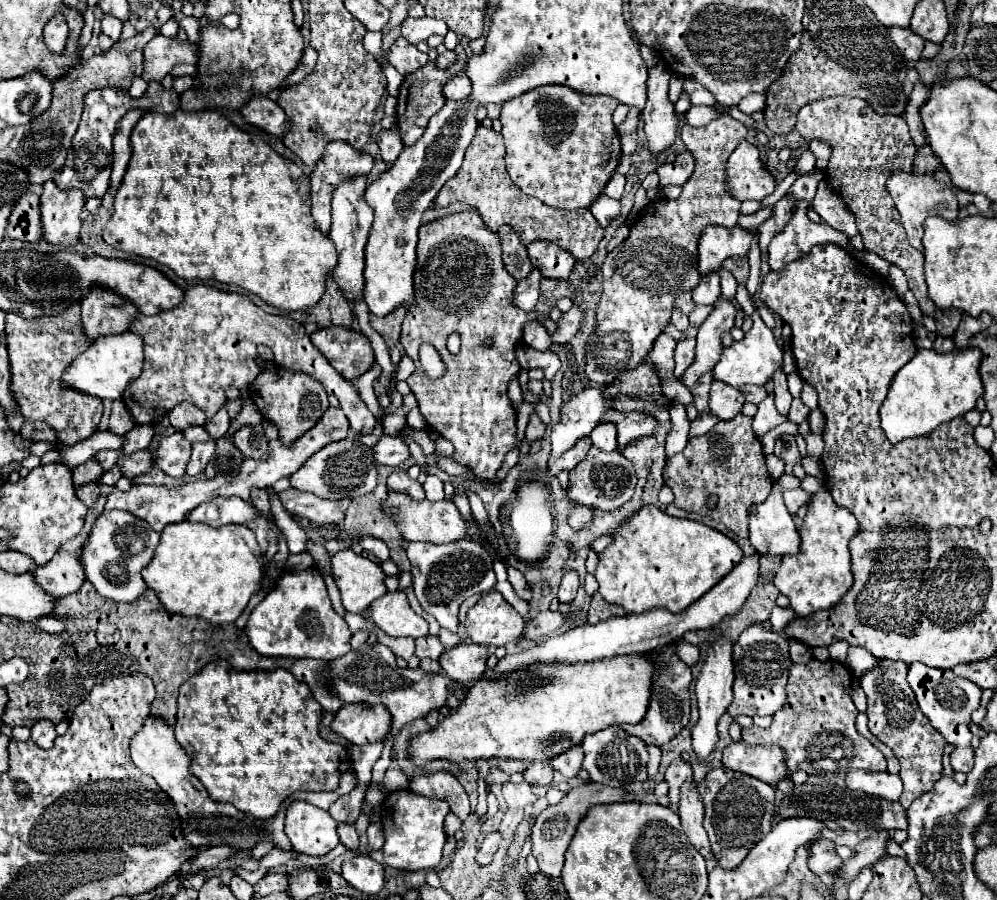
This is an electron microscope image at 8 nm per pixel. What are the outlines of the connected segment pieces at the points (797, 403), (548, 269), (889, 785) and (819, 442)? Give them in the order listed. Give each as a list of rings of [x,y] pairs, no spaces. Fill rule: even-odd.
[[[793,398],[793,404],[791,404],[791,412],[789,412],[789,420],[795,422],[795,424],[801,424],[809,418],[809,408],[801,402],[801,398]]]
[[[535,240],[527,250],[533,266],[539,268],[545,278],[567,278],[575,266],[573,254],[551,240]]]
[[[851,770],[851,774],[847,774],[847,786],[879,796],[879,798],[885,798],[889,802],[899,800],[901,790],[903,790],[903,782],[899,774],[865,772],[865,770]]]
[[[809,432],[809,434],[805,436],[805,440],[807,440],[807,454],[809,454],[811,458],[819,458],[821,452],[823,452],[823,438],[821,438],[819,434]]]

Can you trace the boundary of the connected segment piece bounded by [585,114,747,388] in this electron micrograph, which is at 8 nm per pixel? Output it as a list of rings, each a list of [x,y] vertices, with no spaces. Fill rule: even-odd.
[[[728,114],[717,116],[707,126],[701,126],[701,128],[683,126],[681,138],[683,138],[685,146],[689,148],[689,152],[695,156],[693,176],[683,186],[683,192],[677,200],[661,198],[661,200],[649,202],[643,208],[645,214],[631,224],[629,238],[625,242],[621,242],[613,252],[609,252],[603,266],[601,266],[601,270],[603,270],[603,296],[597,306],[597,330],[589,338],[587,354],[585,354],[585,360],[587,360],[585,376],[589,378],[589,382],[593,382],[593,386],[605,388],[605,386],[613,384],[619,378],[619,374],[633,370],[635,366],[639,366],[647,360],[647,354],[649,354],[653,342],[657,340],[657,336],[663,332],[663,328],[671,320],[671,310],[673,310],[675,298],[687,290],[693,290],[701,280],[701,274],[697,270],[697,262],[699,262],[697,260],[699,258],[697,244],[699,244],[699,236],[701,236],[703,228],[709,224],[727,226],[727,228],[737,224],[737,218],[741,214],[739,212],[741,202],[735,196],[731,196],[731,192],[727,188],[727,158],[745,136],[747,136],[745,124],[741,124],[739,120],[731,118]]]

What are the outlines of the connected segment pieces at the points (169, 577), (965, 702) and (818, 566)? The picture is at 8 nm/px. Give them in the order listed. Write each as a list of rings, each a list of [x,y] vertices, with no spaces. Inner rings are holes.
[[[187,520],[163,528],[155,556],[143,570],[143,580],[159,596],[159,600],[169,612],[183,616],[197,616],[215,626],[231,624],[239,618],[249,598],[259,590],[261,578],[263,578],[263,552],[251,528],[227,524],[215,530],[203,522],[187,522]]]
[[[915,662],[909,666],[909,674],[907,674],[907,682],[913,688],[919,708],[923,714],[927,714],[927,718],[931,720],[931,724],[943,734],[943,738],[953,744],[953,752],[949,754],[951,758],[951,766],[955,772],[969,772],[973,766],[973,748],[971,748],[971,730],[969,730],[969,722],[971,722],[971,712],[979,708],[981,702],[981,688],[975,686],[973,682],[955,676],[951,670],[935,670],[929,666],[923,666],[921,662]]]
[[[827,492],[813,494],[809,512],[799,528],[801,550],[795,556],[783,556],[783,562],[775,574],[775,586],[791,602],[797,616],[809,616],[819,610],[833,608],[841,602],[843,594],[853,584],[849,540],[857,534],[857,520],[851,512],[837,506]]]

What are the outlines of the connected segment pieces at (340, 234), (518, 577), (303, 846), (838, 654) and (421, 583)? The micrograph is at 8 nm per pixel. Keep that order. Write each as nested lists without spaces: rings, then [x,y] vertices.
[[[355,176],[343,184],[339,184],[335,188],[333,194],[333,224],[329,230],[329,238],[333,240],[335,248],[337,248],[337,264],[331,270],[333,280],[337,282],[341,294],[345,296],[347,302],[357,302],[363,298],[363,266],[365,266],[365,242],[367,242],[367,234],[373,222],[373,214],[371,208],[367,206],[367,202],[363,200],[363,192],[367,186],[367,178],[365,176]]]
[[[509,564],[507,565],[508,579],[511,582],[517,595],[526,601],[531,600],[531,590],[526,586],[526,580],[522,573],[519,570],[510,567]]]
[[[295,800],[287,808],[285,834],[293,850],[309,856],[325,856],[339,844],[337,822],[327,810],[305,800]]]
[[[839,640],[839,642],[835,642],[835,644],[831,644],[831,646],[829,646],[829,654],[831,654],[831,658],[833,658],[833,660],[843,662],[843,660],[845,660],[845,656],[847,656],[847,648],[849,648],[849,644],[847,644],[847,642],[843,642],[843,640]]]
[[[459,540],[449,544],[431,544],[431,542],[409,542],[407,556],[411,560],[411,574],[415,596],[421,608],[433,614],[439,620],[441,628],[457,632],[459,628],[459,606],[473,594],[493,592],[495,590],[495,572],[493,558],[485,552],[481,544]]]

